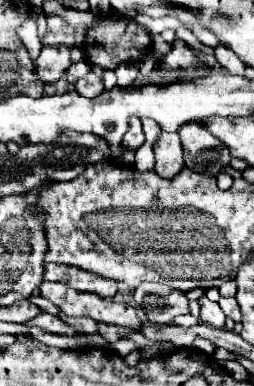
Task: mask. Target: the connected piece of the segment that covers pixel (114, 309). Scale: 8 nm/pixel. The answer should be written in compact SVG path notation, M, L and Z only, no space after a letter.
M41 282L39 290L43 298L51 300L67 316L87 316L105 324L139 328L139 318L131 304L103 300L97 294L77 292L59 282Z

